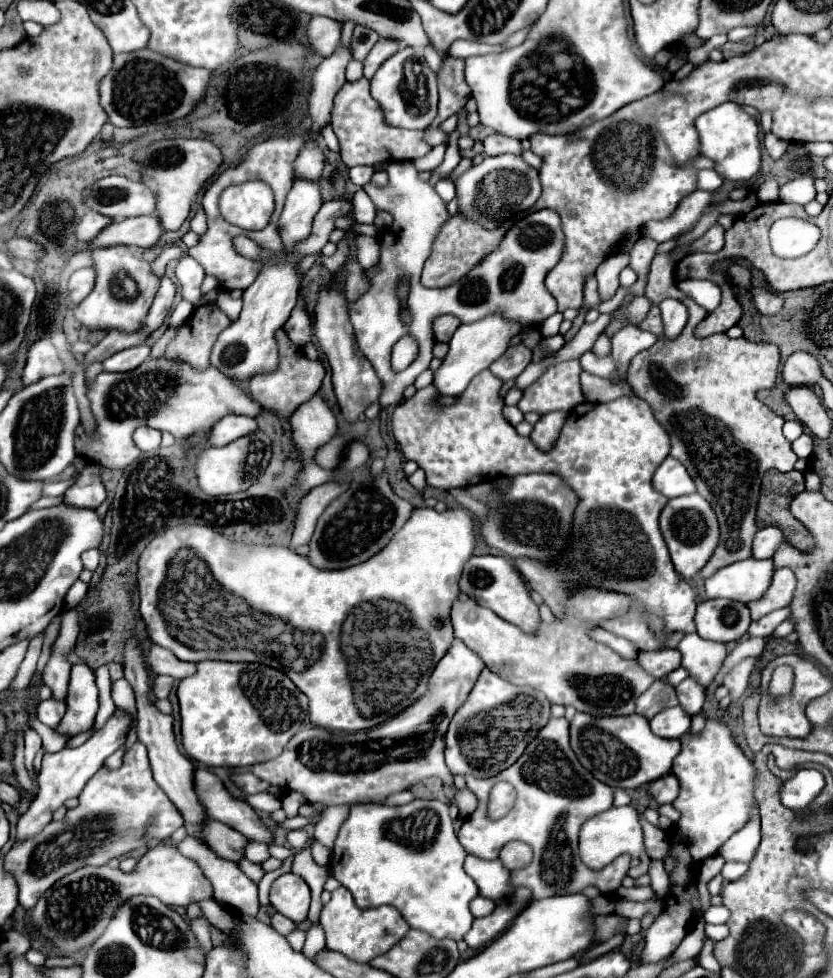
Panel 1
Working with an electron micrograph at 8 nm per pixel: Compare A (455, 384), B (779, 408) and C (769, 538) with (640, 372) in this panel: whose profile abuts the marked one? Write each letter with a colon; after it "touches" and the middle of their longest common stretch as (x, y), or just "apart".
A: apart
B: touches (766, 404)
C: touches (751, 543)

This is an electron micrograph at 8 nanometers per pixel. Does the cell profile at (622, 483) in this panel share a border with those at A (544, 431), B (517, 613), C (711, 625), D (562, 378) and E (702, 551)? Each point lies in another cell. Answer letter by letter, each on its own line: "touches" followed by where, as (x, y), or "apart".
A: touches (554, 442)
B: touches (521, 575)
C: touches (694, 620)
D: touches (576, 406)
E: touches (666, 545)

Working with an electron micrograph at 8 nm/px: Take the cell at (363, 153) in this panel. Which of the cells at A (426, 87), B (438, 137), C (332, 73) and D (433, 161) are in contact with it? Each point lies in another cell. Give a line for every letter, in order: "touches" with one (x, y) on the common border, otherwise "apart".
A: touches (383, 113)
B: touches (425, 139)
C: touches (333, 99)
D: touches (423, 155)

